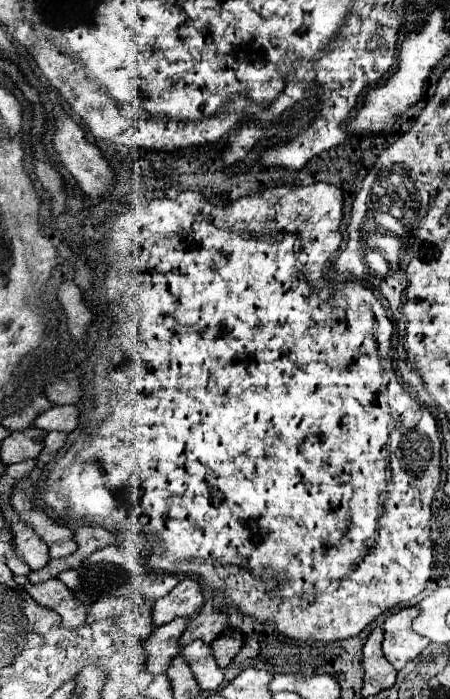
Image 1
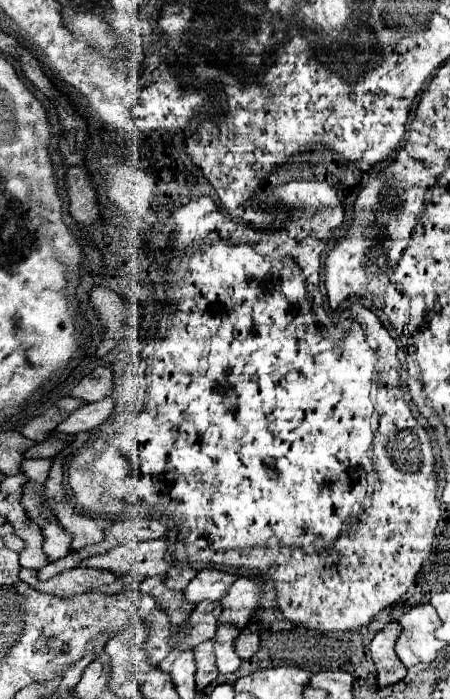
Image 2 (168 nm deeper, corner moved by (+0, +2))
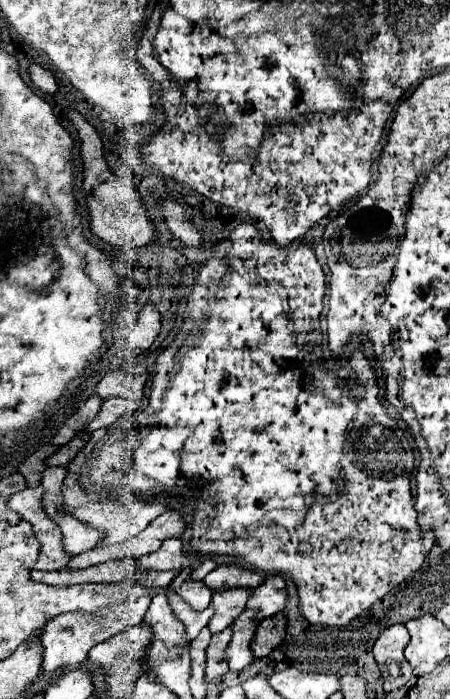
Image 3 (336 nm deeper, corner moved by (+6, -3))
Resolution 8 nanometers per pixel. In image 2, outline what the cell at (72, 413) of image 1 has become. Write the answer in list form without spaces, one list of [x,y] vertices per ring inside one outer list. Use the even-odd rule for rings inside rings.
[[[105,398],[93,404],[85,404],[71,412],[63,422],[57,424],[57,430],[63,434],[77,434],[77,432],[87,432],[105,422],[105,418],[113,412],[113,400]]]

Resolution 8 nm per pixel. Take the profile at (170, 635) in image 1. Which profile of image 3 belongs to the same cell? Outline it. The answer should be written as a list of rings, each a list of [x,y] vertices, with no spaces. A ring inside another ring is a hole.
[[[233,587],[215,593],[215,599],[211,599],[211,607],[215,607],[215,615],[209,621],[211,633],[219,633],[225,627],[229,627],[243,613],[251,593],[253,589],[245,589],[245,587],[243,589]]]

